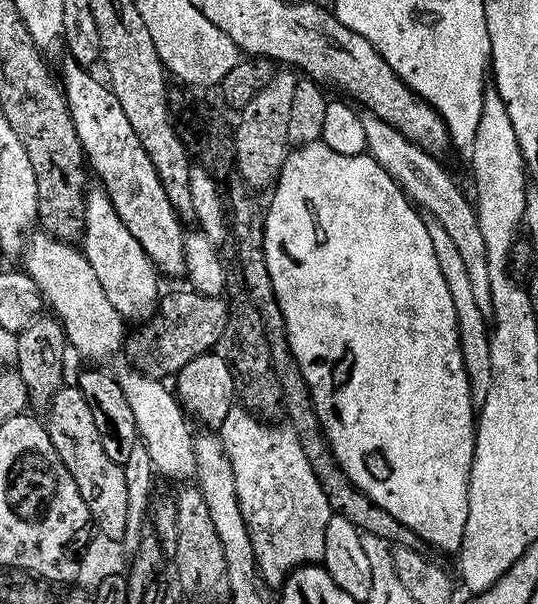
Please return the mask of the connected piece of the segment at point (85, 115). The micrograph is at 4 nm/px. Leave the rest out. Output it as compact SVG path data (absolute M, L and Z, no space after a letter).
M71 57L64 58L62 75L60 71L60 86L66 95L68 109L72 113L72 125L76 125L76 137L80 137L80 145L86 154L86 161L91 172L98 174L101 190L106 192L112 201L120 221L124 221L124 229L140 241L144 253L154 262L154 268L159 276L178 279L187 274L185 261L185 241L187 232L182 231L184 220L176 213L172 201L168 201L168 193L156 173L156 165L152 165L152 157L144 153L144 145L140 145L140 137L132 130L132 124L124 114L120 105L120 97L110 87L109 82L93 79L90 71Z

